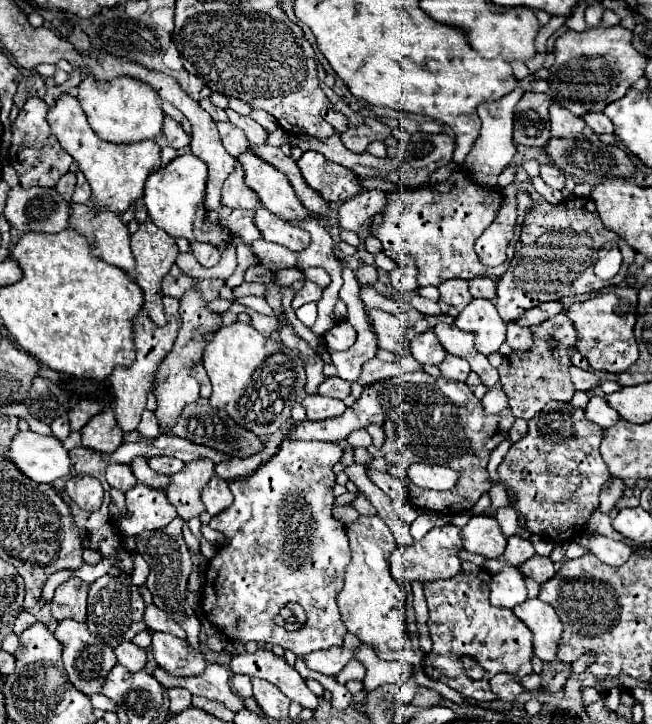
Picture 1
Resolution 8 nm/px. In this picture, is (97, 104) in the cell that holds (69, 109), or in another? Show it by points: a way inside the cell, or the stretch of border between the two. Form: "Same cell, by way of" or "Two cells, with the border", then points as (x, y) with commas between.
Two cells, with the border (75, 96), (88, 119), (90, 128), (92, 128), (99, 139), (105, 140), (107, 143), (127, 145), (142, 143), (144, 140), (154, 140)

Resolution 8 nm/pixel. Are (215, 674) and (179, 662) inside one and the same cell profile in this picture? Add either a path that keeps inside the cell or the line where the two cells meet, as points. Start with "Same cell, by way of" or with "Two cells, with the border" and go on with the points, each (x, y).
Two cells, with the border (158, 665), (163, 671), (167, 672), (167, 675), (172, 675), (179, 679), (189, 679), (189, 677), (201, 676), (206, 671), (207, 663)

